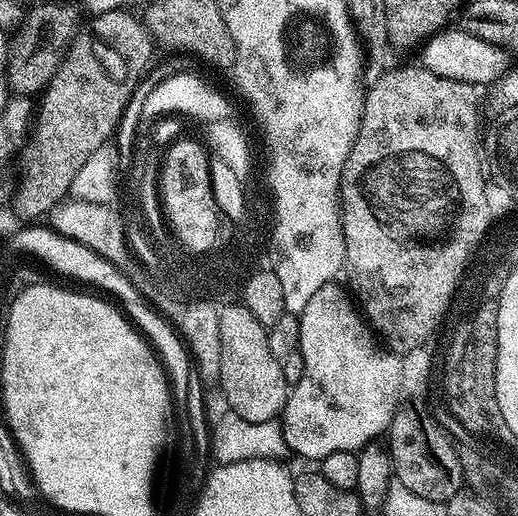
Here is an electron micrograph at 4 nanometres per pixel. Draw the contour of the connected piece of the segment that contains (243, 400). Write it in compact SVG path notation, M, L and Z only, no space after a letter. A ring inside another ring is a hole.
M227 304L230 312L221 314L220 325L224 329L220 338L220 356L217 359L219 365L218 387L222 389L223 395L228 399L230 411L235 412L245 422L269 422L276 419L282 413L283 407L287 405L287 394L289 385L285 382L285 374L280 357L275 357L275 352L271 349L271 344L267 341L268 329L243 305L233 306Z

